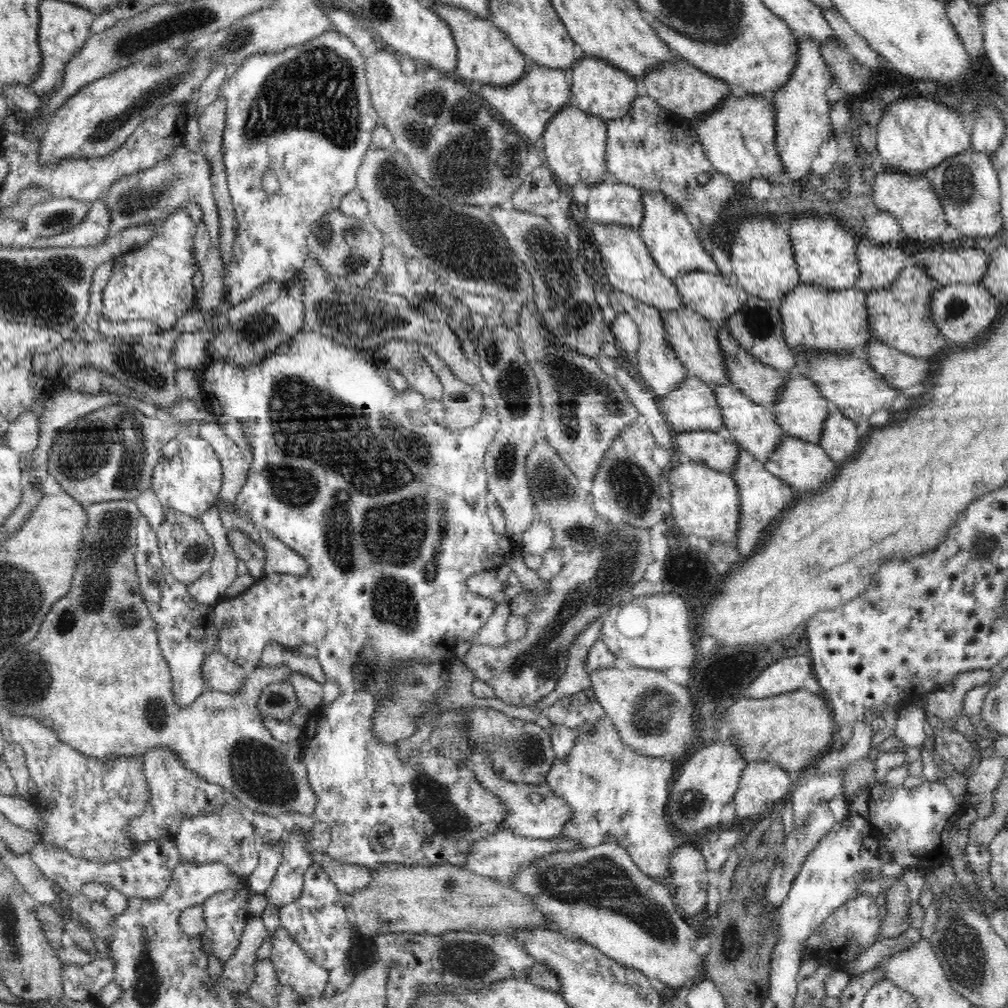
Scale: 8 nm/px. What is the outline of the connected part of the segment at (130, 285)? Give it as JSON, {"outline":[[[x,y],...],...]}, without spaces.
{"outline":[[[178,208],[156,230],[152,240],[114,260],[110,280],[103,289],[102,316],[112,322],[124,320],[152,320],[158,330],[168,330],[176,320],[196,308],[192,285],[194,274],[199,269],[195,258],[194,238],[196,224],[185,208]]]}

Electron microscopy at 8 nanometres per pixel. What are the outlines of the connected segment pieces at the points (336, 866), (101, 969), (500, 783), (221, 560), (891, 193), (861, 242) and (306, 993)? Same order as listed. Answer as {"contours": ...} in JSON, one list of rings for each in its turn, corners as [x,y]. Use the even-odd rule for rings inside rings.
{"contours":[[[[320,849],[313,856],[314,864],[321,864],[328,873],[328,877],[334,881],[337,888],[350,895],[352,892],[368,888],[372,882],[372,868],[346,865],[340,861],[332,861],[325,849]]],[[[93,956],[88,964],[68,964],[62,967],[62,986],[66,999],[100,1005],[100,992],[109,982],[114,981],[115,966],[112,959]]],[[[472,754],[473,771],[476,779],[495,796],[502,799],[506,807],[506,816],[502,828],[510,829],[518,836],[525,836],[533,839],[554,839],[562,834],[564,826],[572,818],[572,807],[564,802],[562,796],[557,796],[546,783],[527,784],[514,783],[500,778],[492,768],[492,760],[484,754]]],[[[215,504],[206,509],[200,520],[212,539],[216,555],[211,562],[210,570],[189,584],[188,592],[196,602],[214,606],[227,597],[229,586],[235,577],[238,577],[238,557],[228,541],[229,532],[223,526],[220,509]]],[[[881,166],[880,172],[874,176],[872,198],[879,210],[891,212],[898,219],[902,234],[910,240],[937,242],[940,241],[944,230],[949,227],[944,207],[928,175],[904,174]]],[[[868,238],[857,239],[857,256],[860,277],[856,288],[865,292],[890,286],[909,262],[900,248],[874,245]]],[[[281,925],[271,938],[269,958],[278,971],[282,986],[294,987],[301,999],[321,998],[328,982],[328,969],[312,962]]]]}

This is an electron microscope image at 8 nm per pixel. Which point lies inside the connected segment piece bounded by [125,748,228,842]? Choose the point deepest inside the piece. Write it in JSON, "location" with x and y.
{"location":[176,792]}

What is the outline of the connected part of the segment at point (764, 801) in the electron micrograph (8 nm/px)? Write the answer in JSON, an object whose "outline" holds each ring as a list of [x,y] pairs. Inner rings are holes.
{"outline":[[[750,762],[740,778],[733,799],[736,822],[759,819],[795,786],[792,774],[772,762]]]}

